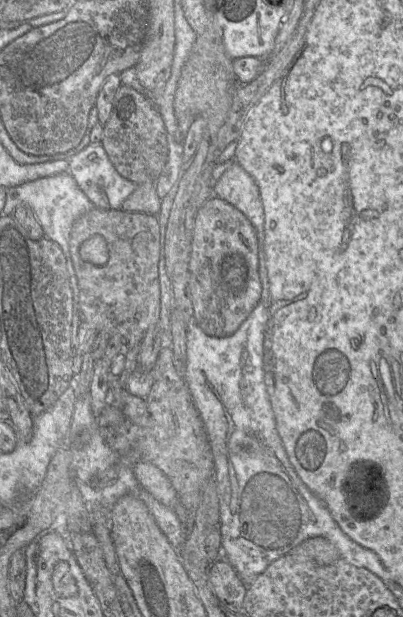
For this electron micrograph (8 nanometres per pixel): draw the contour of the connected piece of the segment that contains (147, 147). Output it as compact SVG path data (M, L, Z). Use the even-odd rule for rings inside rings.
M123 84L116 92L110 118L104 124L101 144L117 172L137 185L156 182L168 159L167 132L159 111L143 94Z

